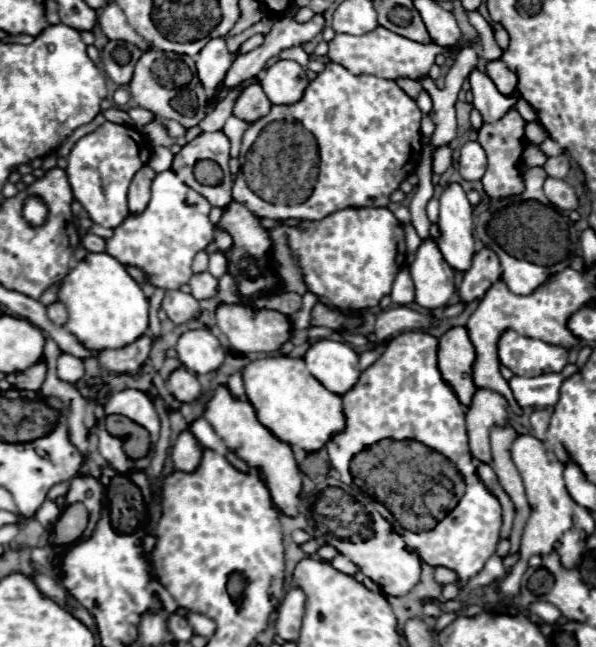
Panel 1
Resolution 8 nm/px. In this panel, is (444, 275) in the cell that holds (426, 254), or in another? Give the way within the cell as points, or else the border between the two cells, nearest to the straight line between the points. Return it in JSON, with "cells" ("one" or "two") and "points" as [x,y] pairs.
{"cells":"one","points":[[437,269]]}

